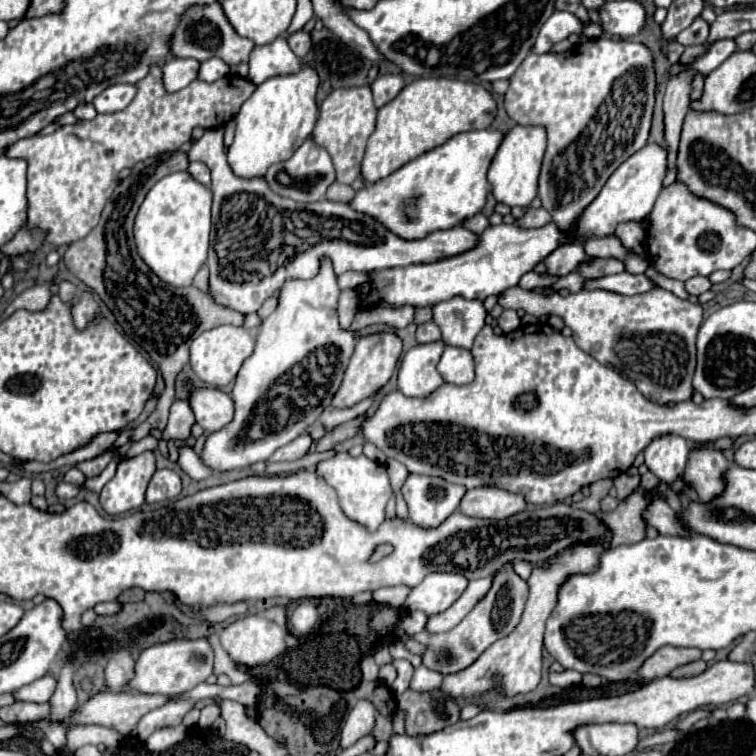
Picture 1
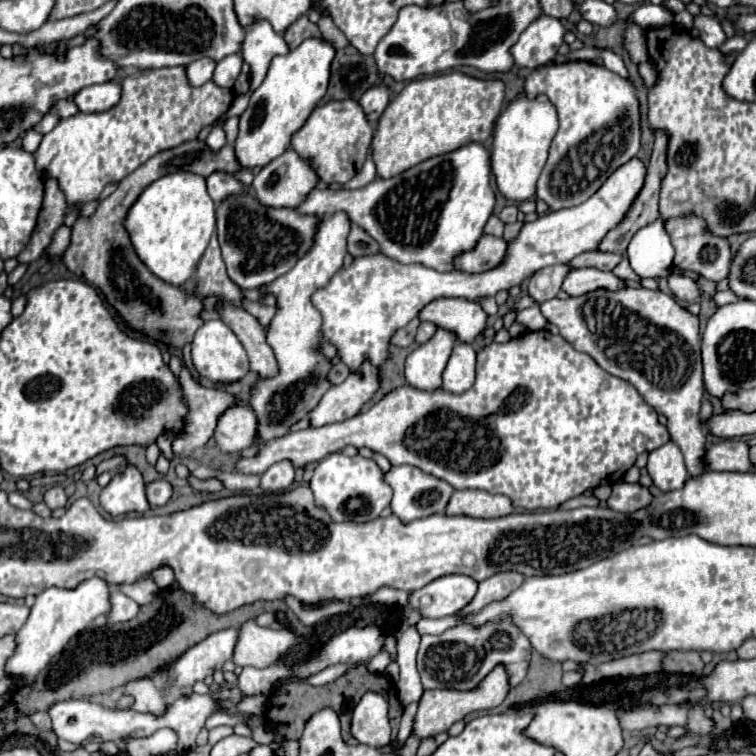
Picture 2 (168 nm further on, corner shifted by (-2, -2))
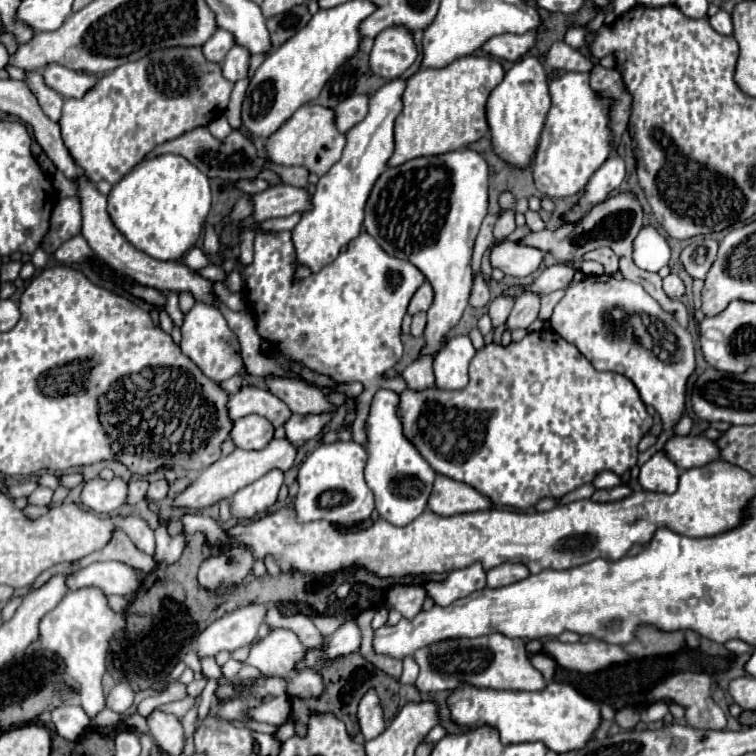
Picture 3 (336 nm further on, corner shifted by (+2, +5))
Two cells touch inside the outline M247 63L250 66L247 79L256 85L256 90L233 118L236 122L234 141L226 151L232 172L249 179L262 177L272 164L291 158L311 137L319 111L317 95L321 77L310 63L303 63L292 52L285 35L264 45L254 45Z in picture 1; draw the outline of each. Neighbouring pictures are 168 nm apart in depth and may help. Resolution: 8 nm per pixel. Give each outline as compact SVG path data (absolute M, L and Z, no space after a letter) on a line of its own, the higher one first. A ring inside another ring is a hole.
M285 35L264 45L254 45L247 63L250 66L247 79L254 85L259 85L272 76L294 74L302 67L302 59L292 52Z
M302 62L296 73L272 76L256 85L252 96L233 118L236 122L234 141L226 148L228 165L236 176L247 179L264 176L268 167L291 158L311 137L319 111L317 95L320 83L318 71L310 63Z

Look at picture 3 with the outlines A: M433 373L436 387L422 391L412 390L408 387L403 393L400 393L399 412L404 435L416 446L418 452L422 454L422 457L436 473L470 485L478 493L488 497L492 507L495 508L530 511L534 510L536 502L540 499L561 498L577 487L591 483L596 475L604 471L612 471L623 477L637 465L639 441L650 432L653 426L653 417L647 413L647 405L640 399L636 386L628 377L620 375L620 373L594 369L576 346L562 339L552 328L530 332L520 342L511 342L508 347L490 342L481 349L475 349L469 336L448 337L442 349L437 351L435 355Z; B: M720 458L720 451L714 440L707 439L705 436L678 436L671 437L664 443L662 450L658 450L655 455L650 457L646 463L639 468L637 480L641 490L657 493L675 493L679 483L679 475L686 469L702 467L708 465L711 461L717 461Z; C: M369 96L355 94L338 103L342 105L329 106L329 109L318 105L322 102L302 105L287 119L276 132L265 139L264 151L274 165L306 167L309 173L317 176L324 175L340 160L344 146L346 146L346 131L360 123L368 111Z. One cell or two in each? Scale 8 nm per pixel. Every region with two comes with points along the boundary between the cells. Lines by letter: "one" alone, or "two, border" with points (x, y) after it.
A: two, border (477, 349), (469, 362), (468, 381), (462, 388), (448, 390), (435, 387)
B: two, border (660, 452), (671, 461), (681, 471)
C: two, border (333, 107), (333, 124), (344, 134)

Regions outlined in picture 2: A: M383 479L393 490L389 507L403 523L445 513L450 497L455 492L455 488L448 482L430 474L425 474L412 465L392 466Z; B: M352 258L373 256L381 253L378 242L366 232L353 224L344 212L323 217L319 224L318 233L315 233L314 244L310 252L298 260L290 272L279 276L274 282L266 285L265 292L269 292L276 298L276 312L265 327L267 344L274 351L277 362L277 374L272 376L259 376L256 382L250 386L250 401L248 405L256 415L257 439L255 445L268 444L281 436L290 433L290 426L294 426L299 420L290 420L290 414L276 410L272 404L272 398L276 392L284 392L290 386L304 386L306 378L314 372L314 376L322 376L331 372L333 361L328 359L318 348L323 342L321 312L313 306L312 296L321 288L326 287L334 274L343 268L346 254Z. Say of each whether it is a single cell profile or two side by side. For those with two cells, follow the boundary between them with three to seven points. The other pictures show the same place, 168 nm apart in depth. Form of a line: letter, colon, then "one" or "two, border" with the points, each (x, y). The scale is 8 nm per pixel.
A: one
B: two, border (352, 222), (349, 225), (346, 236), (347, 251)

